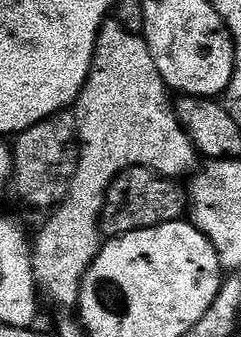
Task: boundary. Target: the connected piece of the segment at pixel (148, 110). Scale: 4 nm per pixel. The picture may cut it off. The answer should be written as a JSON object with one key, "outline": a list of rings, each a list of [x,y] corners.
{"outline":[[[115,17],[109,18],[96,34],[92,68],[80,91],[80,98],[74,104],[80,145],[80,160],[76,172],[70,181],[66,197],[51,208],[49,215],[52,216],[45,221],[44,228],[37,233],[36,239],[34,235],[34,242],[31,244],[36,286],[39,294],[43,298],[45,295],[54,306],[75,308],[80,302],[80,286],[86,277],[86,269],[90,269],[102,246],[100,214],[104,208],[104,195],[117,175],[121,175],[128,167],[145,167],[157,171],[159,175],[181,177],[184,174],[187,176],[197,166],[196,147],[181,127],[173,100],[168,100],[168,95],[170,96],[170,89],[162,81],[162,73],[158,73],[154,57],[150,57],[150,49],[143,34],[131,35]]]}

